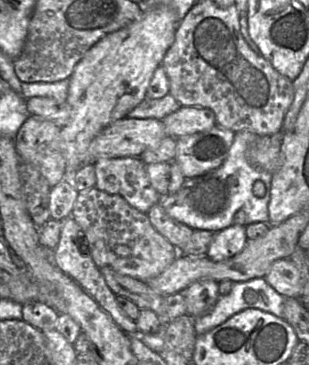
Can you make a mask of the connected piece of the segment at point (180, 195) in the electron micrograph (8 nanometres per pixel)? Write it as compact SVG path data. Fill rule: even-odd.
M249 131L236 132L228 156L220 167L200 176L185 178L177 192L162 197L162 207L167 215L193 230L211 232L219 232L232 225L234 215L238 210L245 211L247 224L268 223L273 173L257 168L248 158L248 150L258 137ZM257 180L265 185L263 197L257 197L253 193L253 184Z

